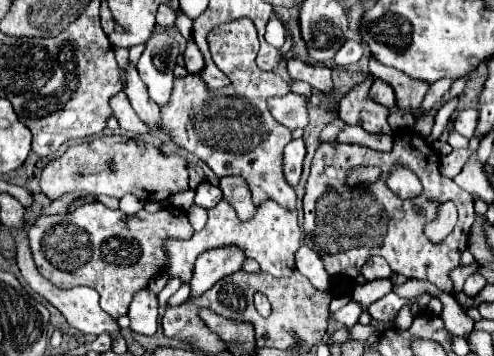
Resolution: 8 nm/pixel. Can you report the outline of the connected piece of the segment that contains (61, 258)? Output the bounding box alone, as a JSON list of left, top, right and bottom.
[30,202,194,318]

